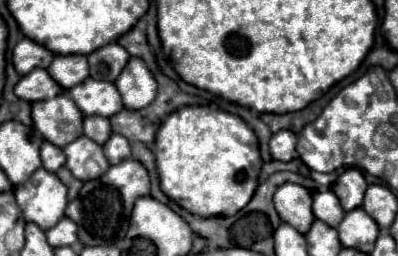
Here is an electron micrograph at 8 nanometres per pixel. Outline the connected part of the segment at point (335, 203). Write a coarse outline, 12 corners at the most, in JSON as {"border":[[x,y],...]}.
{"border":[[333,191],[313,193],[317,219],[337,227],[345,211]]}

